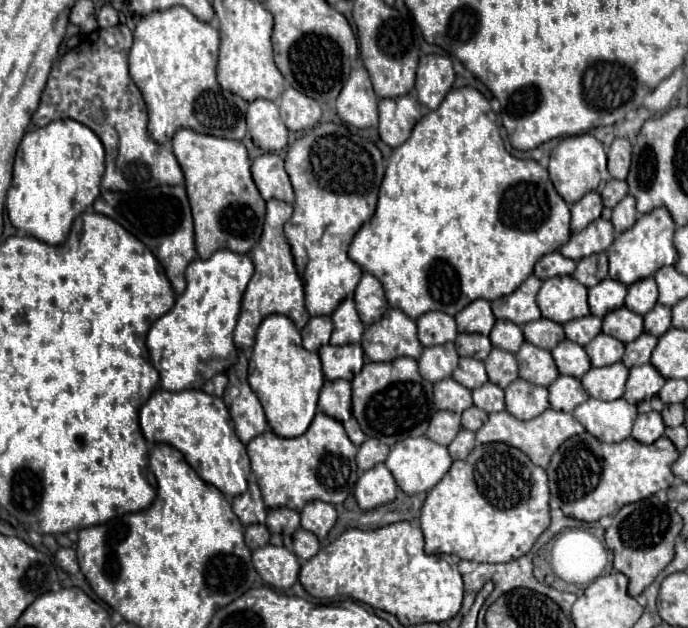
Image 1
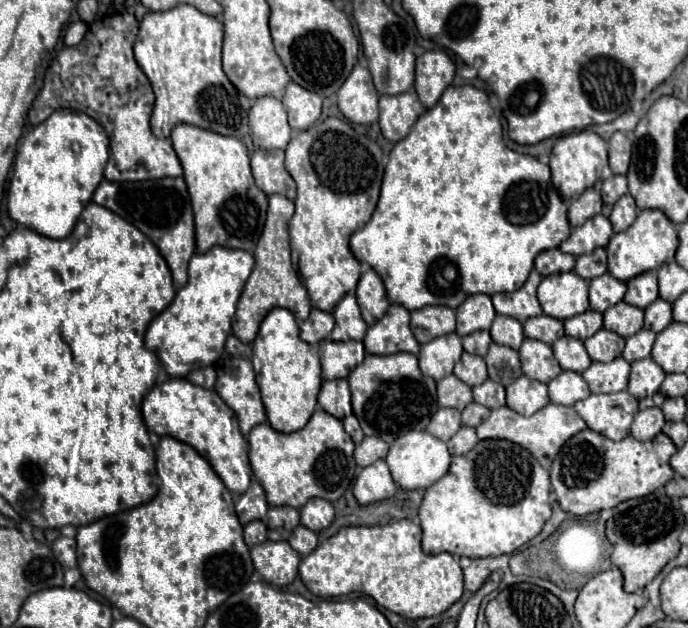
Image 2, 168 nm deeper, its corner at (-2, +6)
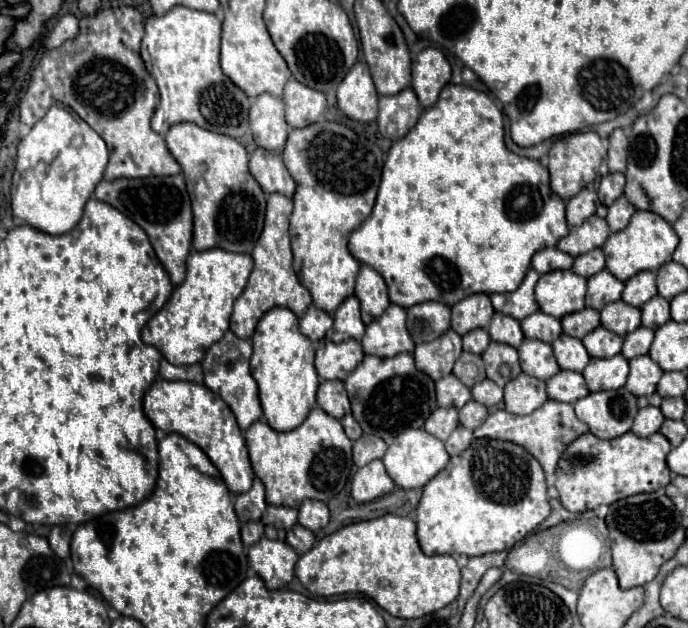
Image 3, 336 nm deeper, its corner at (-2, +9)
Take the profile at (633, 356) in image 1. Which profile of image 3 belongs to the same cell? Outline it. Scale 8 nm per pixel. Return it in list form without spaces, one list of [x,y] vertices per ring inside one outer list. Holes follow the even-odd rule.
[[[644,326],[636,328],[634,332],[630,332],[630,334],[624,338],[622,356],[630,360],[630,358],[636,358],[636,356],[648,354],[652,340],[654,340],[654,330],[652,330],[652,328],[644,328]]]

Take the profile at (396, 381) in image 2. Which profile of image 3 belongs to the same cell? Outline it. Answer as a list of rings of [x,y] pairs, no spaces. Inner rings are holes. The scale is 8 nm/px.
[[[398,354],[392,358],[364,356],[360,366],[348,374],[344,386],[350,396],[352,414],[362,430],[380,436],[386,444],[408,428],[422,428],[432,410],[436,410],[434,382],[424,372],[416,370],[412,354]]]

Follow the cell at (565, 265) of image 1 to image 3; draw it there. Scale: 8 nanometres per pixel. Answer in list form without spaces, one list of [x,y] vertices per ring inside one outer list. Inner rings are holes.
[[[558,248],[540,250],[532,258],[532,268],[538,274],[546,274],[546,272],[552,272],[552,270],[564,270],[564,268],[570,268],[572,264],[574,264],[574,256],[558,250]]]

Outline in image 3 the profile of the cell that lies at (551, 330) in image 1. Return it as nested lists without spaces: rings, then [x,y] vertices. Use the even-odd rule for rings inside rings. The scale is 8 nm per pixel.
[[[540,310],[530,314],[528,318],[524,318],[520,322],[520,326],[522,326],[526,338],[536,338],[536,340],[542,340],[548,344],[552,344],[562,334],[560,320],[550,316],[550,314],[544,314]]]

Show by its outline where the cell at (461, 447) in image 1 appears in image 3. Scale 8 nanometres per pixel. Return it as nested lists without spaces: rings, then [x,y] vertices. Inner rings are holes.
[[[458,426],[458,428],[450,434],[450,438],[444,442],[444,444],[446,444],[446,452],[448,452],[450,456],[456,456],[456,454],[464,452],[464,450],[472,444],[472,440],[474,440],[472,430],[468,430],[468,428],[464,428],[464,426]]]

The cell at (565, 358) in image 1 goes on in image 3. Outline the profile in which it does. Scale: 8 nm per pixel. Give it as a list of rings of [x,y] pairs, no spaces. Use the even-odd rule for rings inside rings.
[[[562,334],[554,344],[554,356],[558,360],[558,366],[562,370],[574,370],[574,372],[582,372],[584,366],[588,366],[590,356],[584,348],[584,344],[578,338],[572,338],[568,334]]]

